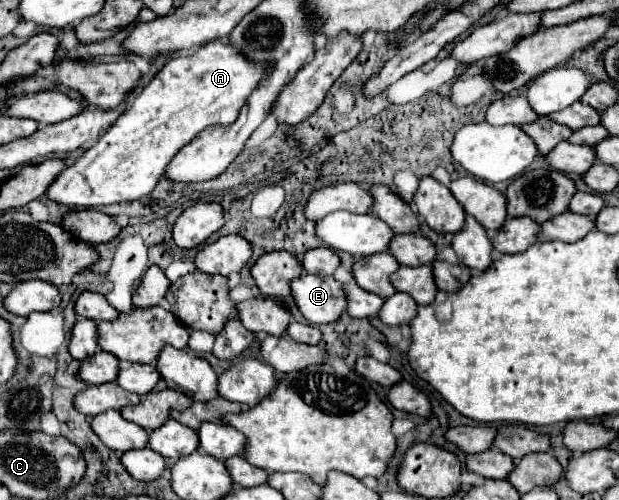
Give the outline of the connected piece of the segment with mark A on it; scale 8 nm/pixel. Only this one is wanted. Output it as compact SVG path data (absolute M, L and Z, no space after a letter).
M219 40L209 42L205 48L199 50L199 54L175 56L157 72L157 76L147 86L141 88L141 92L117 118L117 122L89 150L85 150L85 154L73 166L63 170L55 178L55 182L47 190L47 198L67 204L69 208L95 208L115 202L131 202L151 194L159 180L165 178L165 170L173 156L189 140L193 140L207 126L231 124L237 118L237 112L241 110L253 88L257 88L265 72L265 66L245 60L245 56L237 52L229 42L223 44Z

